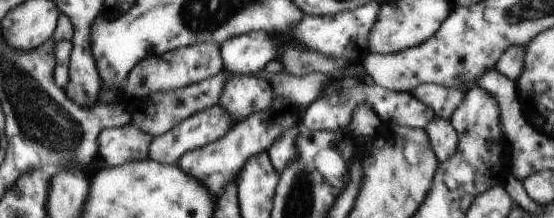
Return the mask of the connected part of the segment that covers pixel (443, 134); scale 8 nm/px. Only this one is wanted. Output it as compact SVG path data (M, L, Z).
M435 117L423 130L429 136L431 149L439 163L447 161L452 155L455 155L458 137L450 120Z

